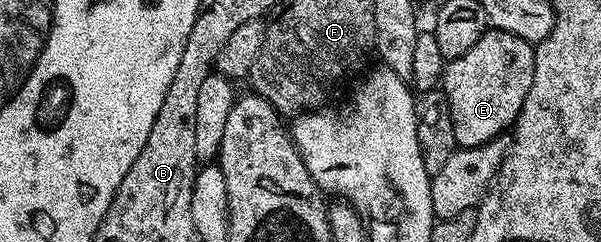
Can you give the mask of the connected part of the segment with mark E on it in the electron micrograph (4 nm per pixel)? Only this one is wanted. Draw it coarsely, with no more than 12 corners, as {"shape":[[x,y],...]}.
{"shape":[[488,29],[446,64],[459,147],[510,128],[535,47]]}

